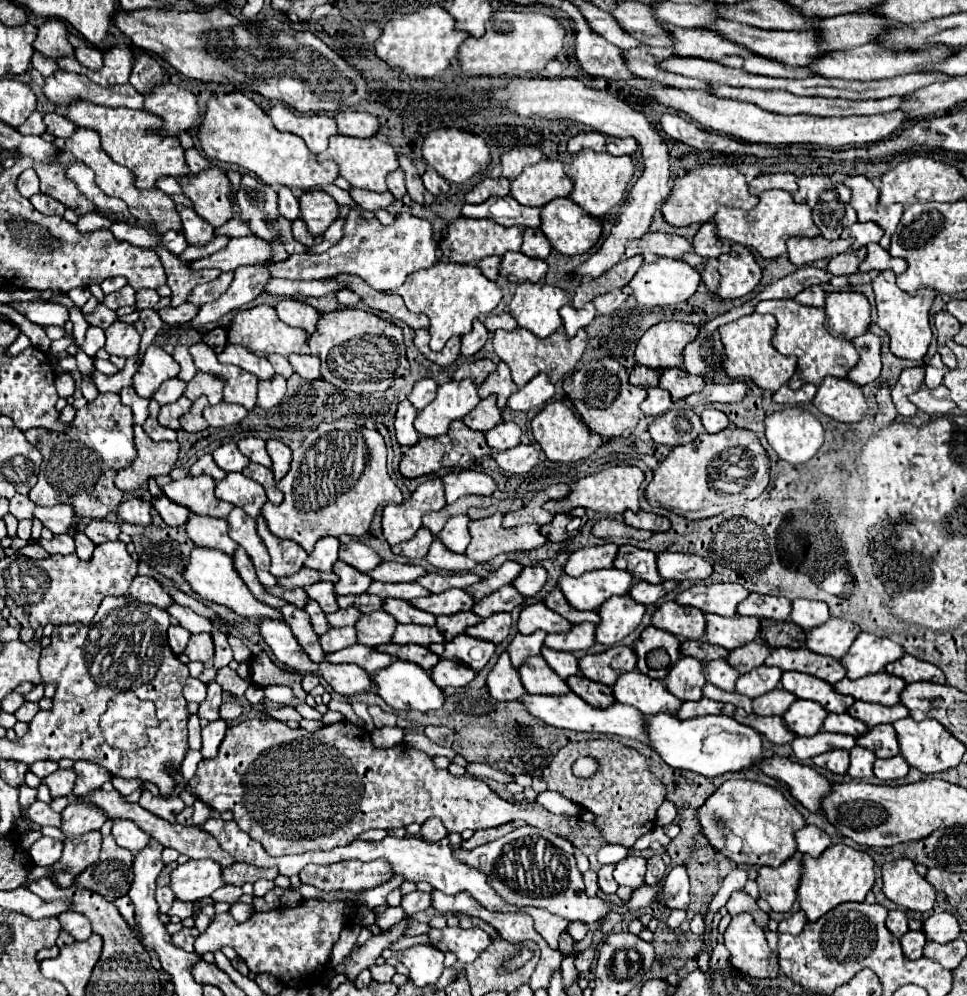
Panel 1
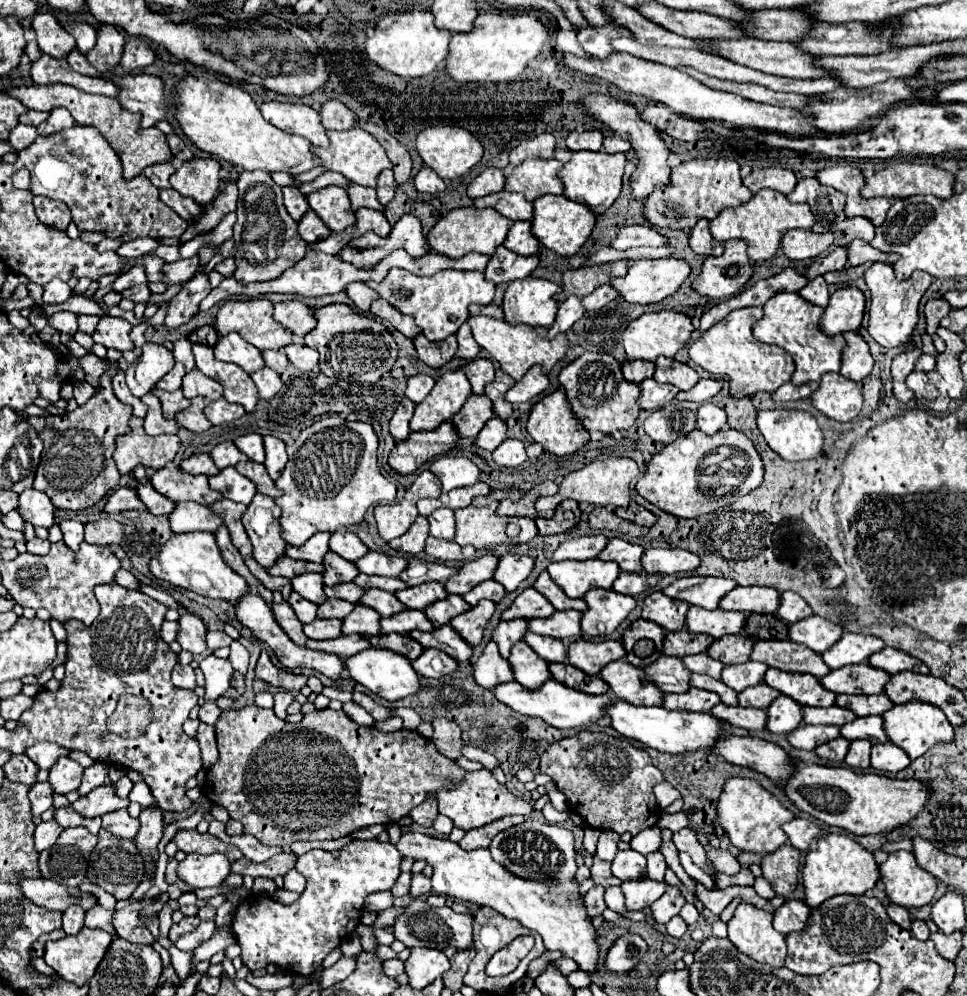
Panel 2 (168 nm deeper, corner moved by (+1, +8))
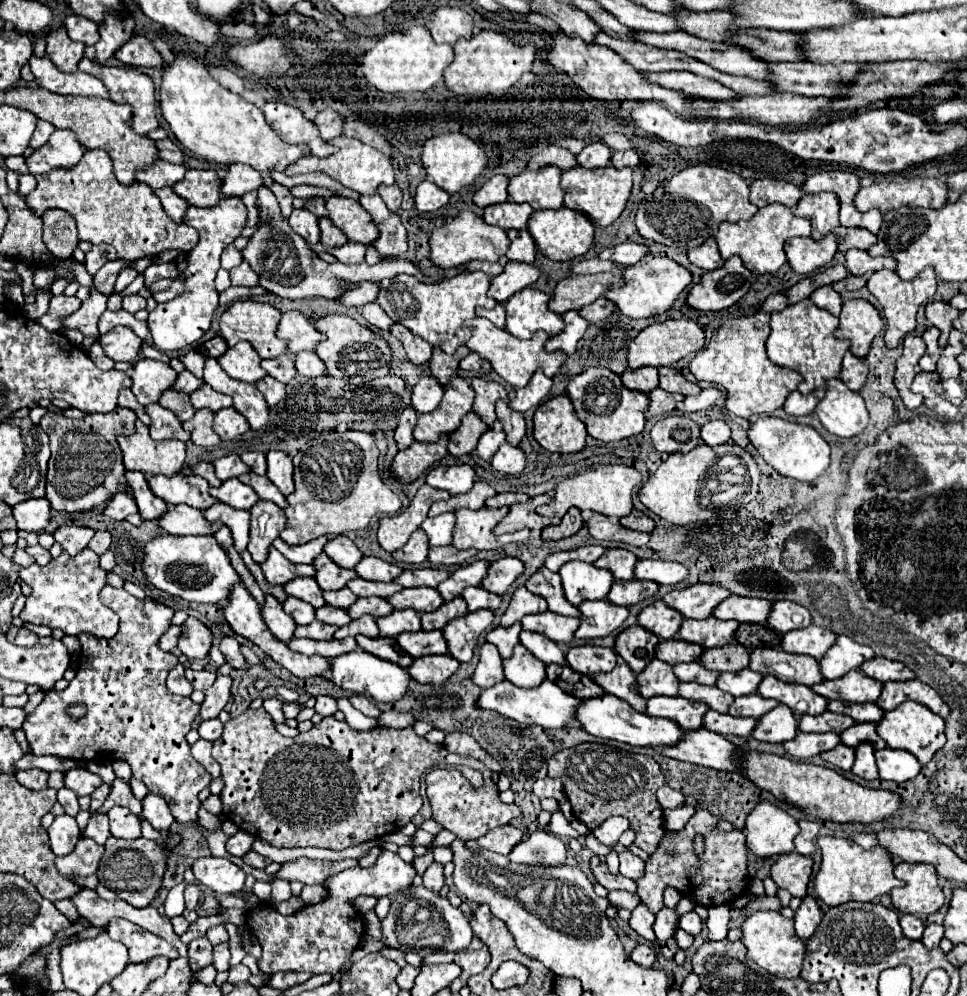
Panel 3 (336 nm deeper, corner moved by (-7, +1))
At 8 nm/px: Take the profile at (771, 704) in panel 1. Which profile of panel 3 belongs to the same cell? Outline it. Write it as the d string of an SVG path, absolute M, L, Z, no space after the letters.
M758 694L750 696L740 696L734 698L734 702L728 708L730 716L740 716L740 718L762 718L766 712L770 712L774 706L778 706L776 700L766 700Z

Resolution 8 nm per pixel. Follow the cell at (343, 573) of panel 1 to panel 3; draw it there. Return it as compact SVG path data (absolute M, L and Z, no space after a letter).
M326 554L316 556L314 560L314 568L316 568L316 582L322 590L340 590L346 586L348 580L356 578L354 570L344 570L338 564L334 564Z

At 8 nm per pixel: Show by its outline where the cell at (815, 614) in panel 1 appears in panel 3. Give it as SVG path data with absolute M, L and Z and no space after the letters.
M780 600L780 602L772 604L772 612L768 616L768 626L772 630L776 630L778 634L786 634L788 630L804 628L810 624L812 624L810 612L804 606L800 606L796 602L788 602L788 600Z

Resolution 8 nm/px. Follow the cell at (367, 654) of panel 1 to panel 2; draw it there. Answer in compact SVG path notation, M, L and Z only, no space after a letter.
M342 635L338 639L328 639L328 641L314 641L308 639L306 643L308 649L318 649L318 651L326 651L326 653L334 653L340 657L352 657L372 645L368 645L368 639L364 639L362 635Z

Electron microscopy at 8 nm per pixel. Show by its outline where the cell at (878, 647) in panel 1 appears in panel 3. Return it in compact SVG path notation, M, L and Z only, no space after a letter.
M840 634L836 638L836 644L832 644L832 648L818 662L820 664L820 674L828 680L840 678L840 676L844 676L844 672L858 670L860 664L870 660L872 656L874 656L874 652L868 646L858 644L852 638Z

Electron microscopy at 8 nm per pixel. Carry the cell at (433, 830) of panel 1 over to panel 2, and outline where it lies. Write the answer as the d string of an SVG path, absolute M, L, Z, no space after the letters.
M428 797L424 803L420 803L418 807L414 807L410 811L410 817L412 817L414 823L418 823L422 827L432 827L434 821L436 821L436 817L438 817L438 805L436 805L436 801L432 797Z

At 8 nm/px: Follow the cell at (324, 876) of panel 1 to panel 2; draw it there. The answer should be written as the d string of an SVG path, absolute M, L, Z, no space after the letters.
M376 839L350 841L338 853L340 855L334 857L334 853L330 853L330 851L314 849L314 851L308 851L296 859L296 869L308 879L306 889L296 903L282 905L267 895L256 894L251 894L240 902L230 929L236 937L236 943L242 949L242 961L246 967L256 971L256 969L264 969L266 965L272 963L272 965L276 965L282 971L292 973L292 975L314 973L314 969L322 965L324 957L334 947L338 947L346 935L350 935L358 927L362 911L364 911L364 899L370 893L388 891L400 875L402 855L398 853L398 849L392 843L380 843Z

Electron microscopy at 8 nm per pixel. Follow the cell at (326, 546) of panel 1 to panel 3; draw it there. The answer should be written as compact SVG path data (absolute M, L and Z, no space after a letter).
M320 536L316 540L310 540L306 544L300 544L300 546L288 546L284 540L276 538L274 540L274 548L280 550L280 554L284 554L288 560L296 562L296 564L312 564L312 560L322 554L322 546L326 544L326 536Z

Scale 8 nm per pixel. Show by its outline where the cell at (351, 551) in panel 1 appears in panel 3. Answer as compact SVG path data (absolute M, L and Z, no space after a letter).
M336 536L334 540L328 540L324 544L324 552L342 568L354 568L360 558L362 558L362 552L354 546L354 542L346 536Z

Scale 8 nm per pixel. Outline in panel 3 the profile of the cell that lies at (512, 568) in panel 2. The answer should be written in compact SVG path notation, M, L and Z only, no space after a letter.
M506 556L506 558L500 558L496 562L490 562L488 576L484 576L480 586L488 592L502 596L522 572L524 572L524 564L518 558Z

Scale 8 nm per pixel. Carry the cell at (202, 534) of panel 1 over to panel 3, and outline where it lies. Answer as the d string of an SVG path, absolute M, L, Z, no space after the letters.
M188 504L168 506L166 514L158 518L158 524L166 534L174 534L174 536L214 534L220 528L218 522L208 522L200 510Z

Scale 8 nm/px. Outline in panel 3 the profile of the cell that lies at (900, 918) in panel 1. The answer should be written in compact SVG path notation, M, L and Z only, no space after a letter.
M904 914L900 918L900 924L902 924L902 930L904 934L910 938L910 940L920 940L922 934L924 934L924 924L920 918L912 916L912 914Z

